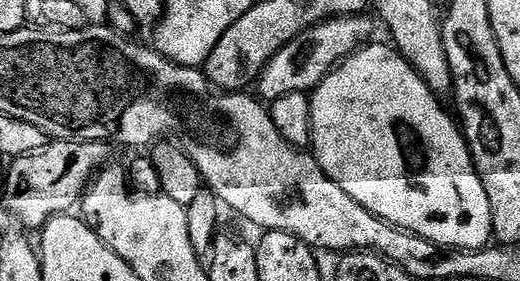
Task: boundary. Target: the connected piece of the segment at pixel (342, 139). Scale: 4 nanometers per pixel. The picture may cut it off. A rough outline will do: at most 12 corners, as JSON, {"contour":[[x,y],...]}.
{"contour":[[394,47],[314,89],[313,155],[377,218],[492,243],[452,113]]}

